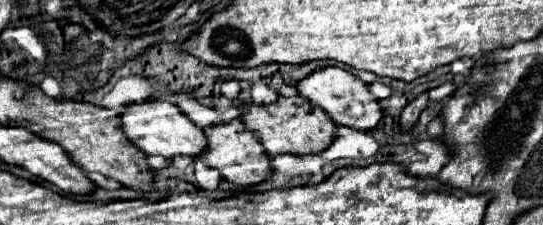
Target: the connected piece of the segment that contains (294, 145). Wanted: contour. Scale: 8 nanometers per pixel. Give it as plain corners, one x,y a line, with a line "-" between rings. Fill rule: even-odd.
278,96
278,100
274,104
264,104
262,108
258,108
254,102
242,104
240,106
242,114
240,120
246,122
246,126
250,128
250,132
254,132
260,140
260,144
264,146
264,150
270,156
276,154
318,154
322,150
326,150
334,136
336,136
336,124
324,114
322,108
312,108
310,102
302,96

